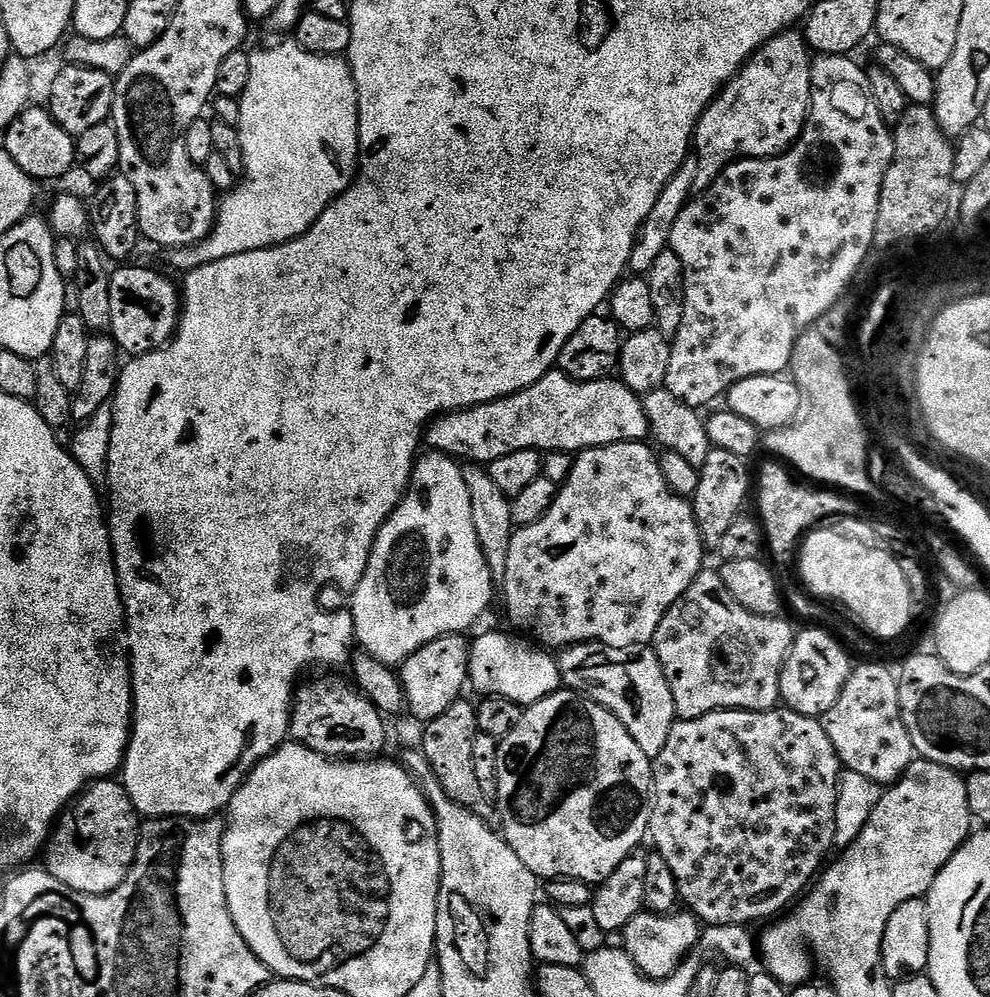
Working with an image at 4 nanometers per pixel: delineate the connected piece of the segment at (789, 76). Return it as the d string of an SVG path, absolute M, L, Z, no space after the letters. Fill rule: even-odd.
M803 31L780 32L773 40L763 44L739 74L712 99L711 106L698 122L694 137L694 189L697 193L707 192L708 187L737 160L763 160L769 156L781 156L800 139L808 121L808 111L812 109L813 59L814 53L809 48Z

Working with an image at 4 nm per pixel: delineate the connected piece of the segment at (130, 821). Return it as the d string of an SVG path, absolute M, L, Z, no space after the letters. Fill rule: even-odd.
M119 779L98 780L88 785L78 799L56 821L46 845L48 861L46 867L54 878L66 882L74 890L91 896L104 896L114 891L128 876L132 863L136 861L136 851L140 845L141 817L138 815L130 794Z

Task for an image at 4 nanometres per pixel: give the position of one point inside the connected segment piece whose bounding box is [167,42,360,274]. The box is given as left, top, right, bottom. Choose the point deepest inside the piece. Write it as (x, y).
(299, 126)

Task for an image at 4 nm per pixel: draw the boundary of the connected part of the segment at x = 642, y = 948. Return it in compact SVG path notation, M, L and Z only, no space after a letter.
M645 910L630 918L628 925L622 929L622 947L632 956L644 976L654 980L665 979L673 975L676 968L692 955L695 944L700 940L700 928L701 921L687 910L677 910L671 914Z

